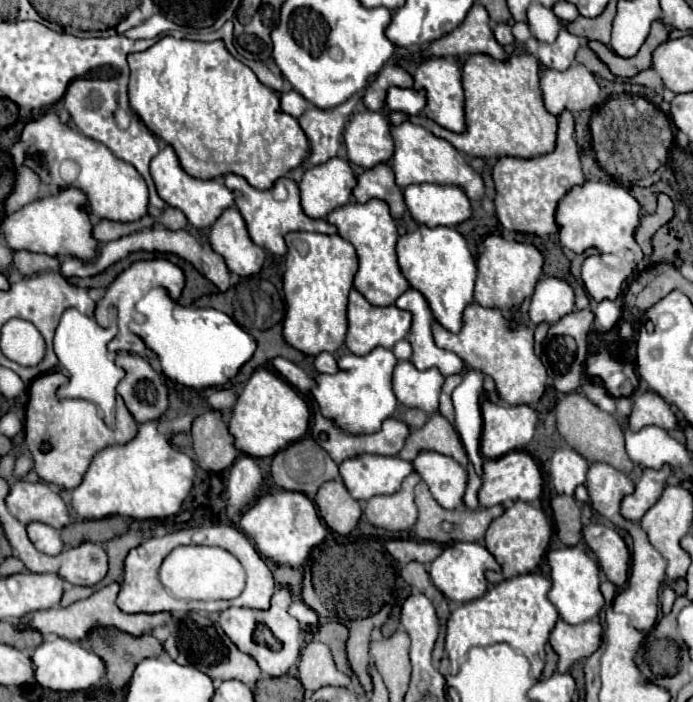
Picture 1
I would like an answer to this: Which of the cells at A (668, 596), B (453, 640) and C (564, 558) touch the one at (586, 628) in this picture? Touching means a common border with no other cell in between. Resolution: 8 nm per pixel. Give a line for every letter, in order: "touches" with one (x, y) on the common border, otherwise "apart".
A: apart
B: touches (551, 632)
C: touches (576, 624)

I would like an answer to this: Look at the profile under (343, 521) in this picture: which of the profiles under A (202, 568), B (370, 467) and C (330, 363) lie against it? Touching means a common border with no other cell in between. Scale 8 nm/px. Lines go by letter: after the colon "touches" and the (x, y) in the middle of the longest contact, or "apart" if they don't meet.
A: apart
B: touches (349, 491)
C: apart

